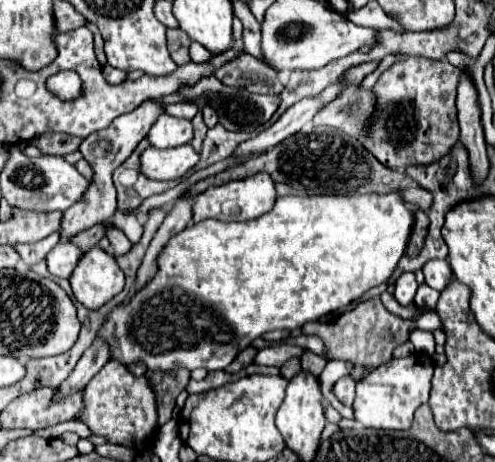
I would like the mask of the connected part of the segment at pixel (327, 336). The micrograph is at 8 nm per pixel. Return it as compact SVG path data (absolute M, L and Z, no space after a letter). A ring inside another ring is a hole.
M371 298L363 304L357 304L351 312L345 312L341 316L337 316L335 320L327 322L327 324L317 324L317 322L307 322L303 326L303 334L317 334L321 336L321 340L325 342L325 360L347 360L353 364L353 370L349 372L349 376L359 382L361 378L365 378L369 372L373 372L377 366L389 362L393 358L393 350L403 344L405 340L409 340L411 332L417 330L415 326L415 318L399 318L395 314L391 314L381 302L379 298Z

